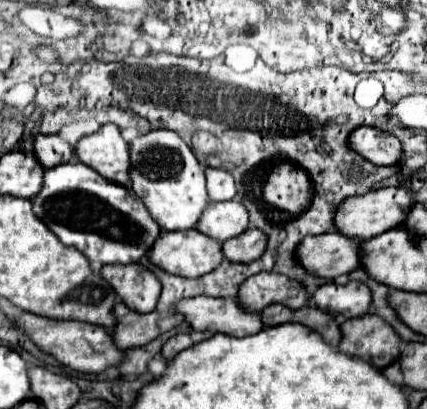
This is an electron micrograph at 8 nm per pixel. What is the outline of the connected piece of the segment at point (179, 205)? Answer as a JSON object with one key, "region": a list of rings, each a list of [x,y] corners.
{"region":[[[167,129],[151,131],[131,143],[131,183],[129,187],[143,199],[151,217],[165,231],[195,229],[209,199],[205,171],[183,139]]]}

